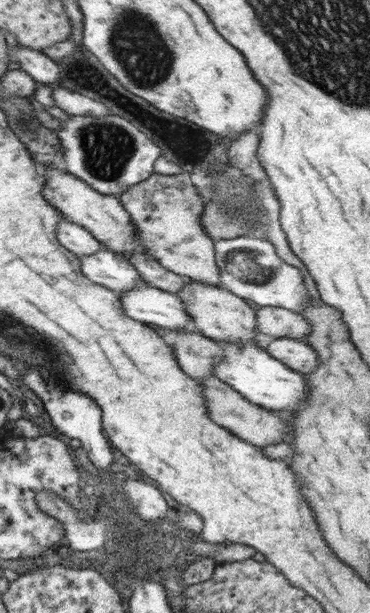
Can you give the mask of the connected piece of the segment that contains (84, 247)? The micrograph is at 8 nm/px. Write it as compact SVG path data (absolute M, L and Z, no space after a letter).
M64 217L56 227L56 236L63 247L72 251L77 256L93 255L103 245L89 233L88 229L67 221Z

